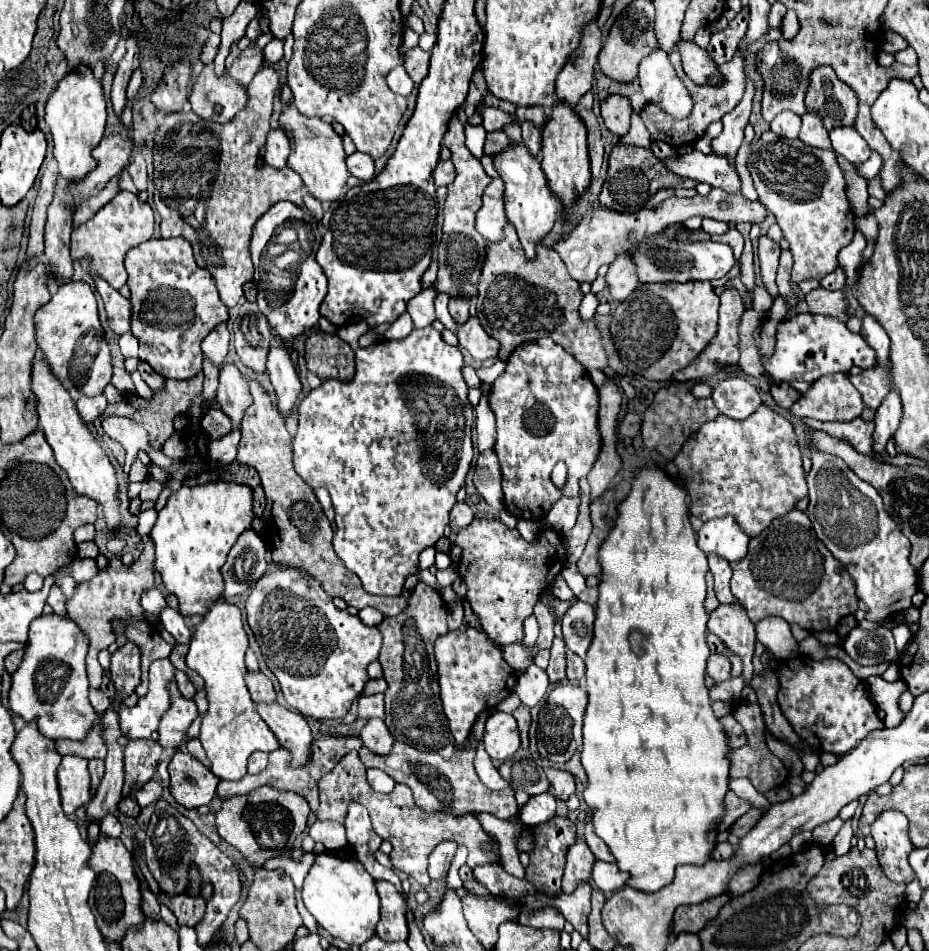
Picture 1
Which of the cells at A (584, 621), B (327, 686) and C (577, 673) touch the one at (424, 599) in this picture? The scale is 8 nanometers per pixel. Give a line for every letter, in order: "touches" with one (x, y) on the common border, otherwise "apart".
A: apart
B: touches (381, 641)
C: apart

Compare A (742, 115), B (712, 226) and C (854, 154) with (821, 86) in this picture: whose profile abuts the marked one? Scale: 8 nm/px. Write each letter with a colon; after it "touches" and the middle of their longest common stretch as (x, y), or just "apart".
A: apart
B: apart
C: touches (842, 125)

